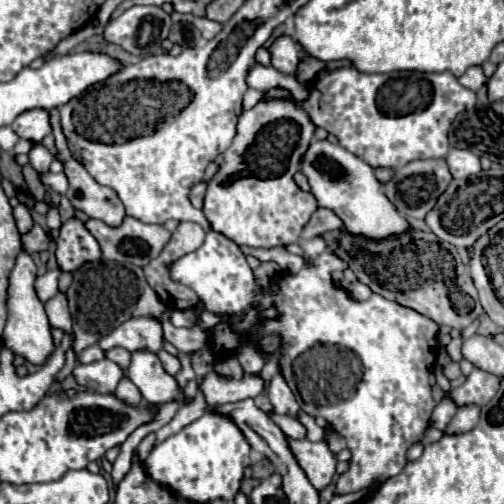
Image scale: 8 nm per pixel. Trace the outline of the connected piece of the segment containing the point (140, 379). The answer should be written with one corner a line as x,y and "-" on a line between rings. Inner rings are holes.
136,351
132,355
132,363
126,375
140,389
144,401
148,403
154,403
154,405
162,405
170,401
184,403
184,391
180,389
176,377
164,371
156,353

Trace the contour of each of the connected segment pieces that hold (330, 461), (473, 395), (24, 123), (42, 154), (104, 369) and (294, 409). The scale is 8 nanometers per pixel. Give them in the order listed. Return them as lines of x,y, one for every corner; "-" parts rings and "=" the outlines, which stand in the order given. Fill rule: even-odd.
288,439
288,441
290,441
290,451
294,453
308,481
318,491
322,491
332,481
332,475
336,471
336,457
328,449
328,445
324,441
312,443
308,439
302,439
302,441
=
475,368
462,386
455,388
455,394
450,393
450,397
458,407
472,401
478,407
484,407
496,395
498,385
500,385
500,379
496,375
=
30,109
30,113
22,113
22,115
18,115
14,119
12,129
22,139
40,141
48,133
52,133
52,129
50,129
50,115
48,115
46,109
=
36,145
32,151
30,151
30,165
40,173
40,175
44,175
44,173
48,173
48,167
50,167
50,163
52,163
52,153
46,149
46,147
42,147
42,145
=
100,359
88,365
76,365
72,371
78,385
96,393
114,393
124,371
110,359
=
276,373
270,379
270,387
268,387
268,397
274,405
274,411
280,415
292,415
296,417
300,411
300,405
294,397
294,393
290,391
290,387
286,385
286,379
282,377
282,373

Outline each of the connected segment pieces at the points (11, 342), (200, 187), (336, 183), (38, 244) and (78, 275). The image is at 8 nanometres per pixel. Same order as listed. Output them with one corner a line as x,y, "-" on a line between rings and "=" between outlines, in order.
20,251
16,257
16,265
10,273
10,289
8,289
8,323
4,327
4,345
10,347
16,355
22,355
34,365
42,365
50,353
54,351
52,335
44,305
36,297
34,291
36,281
36,265
26,251
=
196,183
192,189
190,189
190,203
196,207
196,209
202,209
202,201
204,201
204,193
206,193
206,183
=
314,141
304,155
302,173
308,177
318,205
336,211
350,233
364,235
366,239
384,239
410,231
408,221
382,193
382,185
374,177
372,167
344,147
330,141
=
34,225
30,233
22,235
22,247
24,247
28,253
46,251
48,245
50,245
50,237
48,237
48,233
46,233
40,225
=
96,261
96,263
88,263
82,269
78,269
74,273
74,279
78,281
76,285
84,287
84,291
80,289
78,295
72,293
72,299
76,297
78,305
76,305
76,315
72,315
74,321
74,351
80,353
82,349
96,345
108,331
116,329
120,323
132,319
132,317
154,317
162,323
164,335
170,335
170,339
164,339
168,343
172,343
179,352
194,353
202,351
207,342
207,332
198,324
192,329
178,329
170,323
170,311
166,309
166,305
162,305
162,301
158,299
158,295
154,293
154,289
150,289
150,285
144,279
144,273
140,267
136,265
122,265
122,263
114,263
114,261

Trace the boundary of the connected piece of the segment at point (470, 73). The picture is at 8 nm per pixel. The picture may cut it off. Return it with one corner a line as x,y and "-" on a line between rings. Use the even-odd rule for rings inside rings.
474,65
474,67
470,67
458,81
460,81
464,87
468,87
468,89
478,91
478,89
486,83
486,75
484,75
484,71
482,71
480,65

